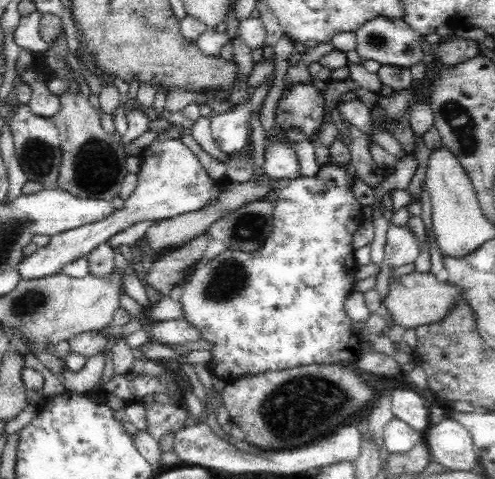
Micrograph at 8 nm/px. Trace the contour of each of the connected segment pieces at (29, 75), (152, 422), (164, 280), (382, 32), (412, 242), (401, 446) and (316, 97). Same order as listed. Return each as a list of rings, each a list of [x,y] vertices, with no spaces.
[[[31,67],[23,68],[21,83],[26,83],[31,88],[32,94],[29,98],[29,106],[32,113],[40,117],[53,118],[59,110],[60,100],[58,95],[51,94],[48,88]]]
[[[145,399],[141,401],[147,416],[148,430],[156,440],[160,440],[166,432],[178,432],[184,428],[184,421],[191,416],[182,405],[173,402],[158,403]]]
[[[206,235],[196,236],[186,244],[172,249],[172,252],[160,256],[156,262],[152,262],[142,285],[148,285],[163,297],[168,297],[172,289],[185,277],[187,270],[196,261],[206,258],[209,239]]]
[[[372,18],[372,20],[364,22],[355,33],[357,36],[356,51],[362,62],[376,60],[382,65],[410,68],[410,66],[414,66],[418,62],[423,62],[425,57],[418,35],[402,18]]]
[[[390,222],[385,242],[385,258],[383,266],[398,268],[419,257],[421,246],[419,239],[406,225],[400,226]]]
[[[394,416],[382,428],[382,440],[389,453],[400,453],[410,450],[415,444],[424,442],[424,433],[414,430],[406,422]]]
[[[298,84],[281,96],[276,110],[276,123],[282,131],[296,129],[310,137],[319,132],[324,120],[325,94],[310,84]]]

